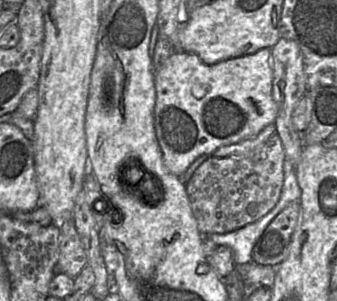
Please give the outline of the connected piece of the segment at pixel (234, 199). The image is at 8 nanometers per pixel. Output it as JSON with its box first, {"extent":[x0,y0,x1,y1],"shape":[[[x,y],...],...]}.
{"extent":[186,132,285,234],"shape":[[[275,132],[247,157],[210,155],[186,184],[190,205],[201,234],[227,233],[267,214],[278,202],[283,181],[285,151]]]}

